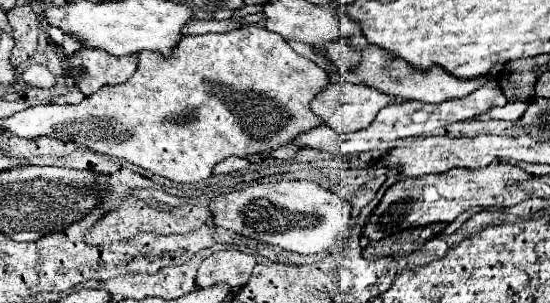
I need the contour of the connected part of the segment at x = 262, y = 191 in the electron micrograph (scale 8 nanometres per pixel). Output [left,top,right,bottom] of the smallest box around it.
[210,180,352,254]

